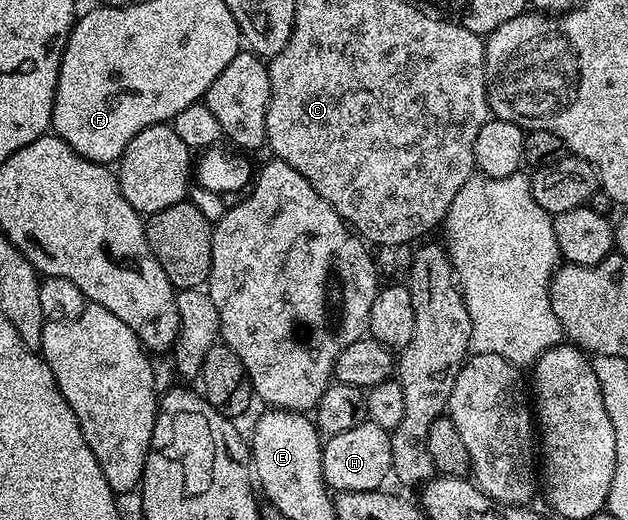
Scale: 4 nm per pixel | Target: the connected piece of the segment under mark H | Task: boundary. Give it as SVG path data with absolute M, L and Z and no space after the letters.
M364 423L354 426L354 430L345 430L342 434L327 437L322 444L322 474L329 489L338 492L374 492L381 487L384 479L389 479L392 470L392 437L389 432L382 430L382 426Z

